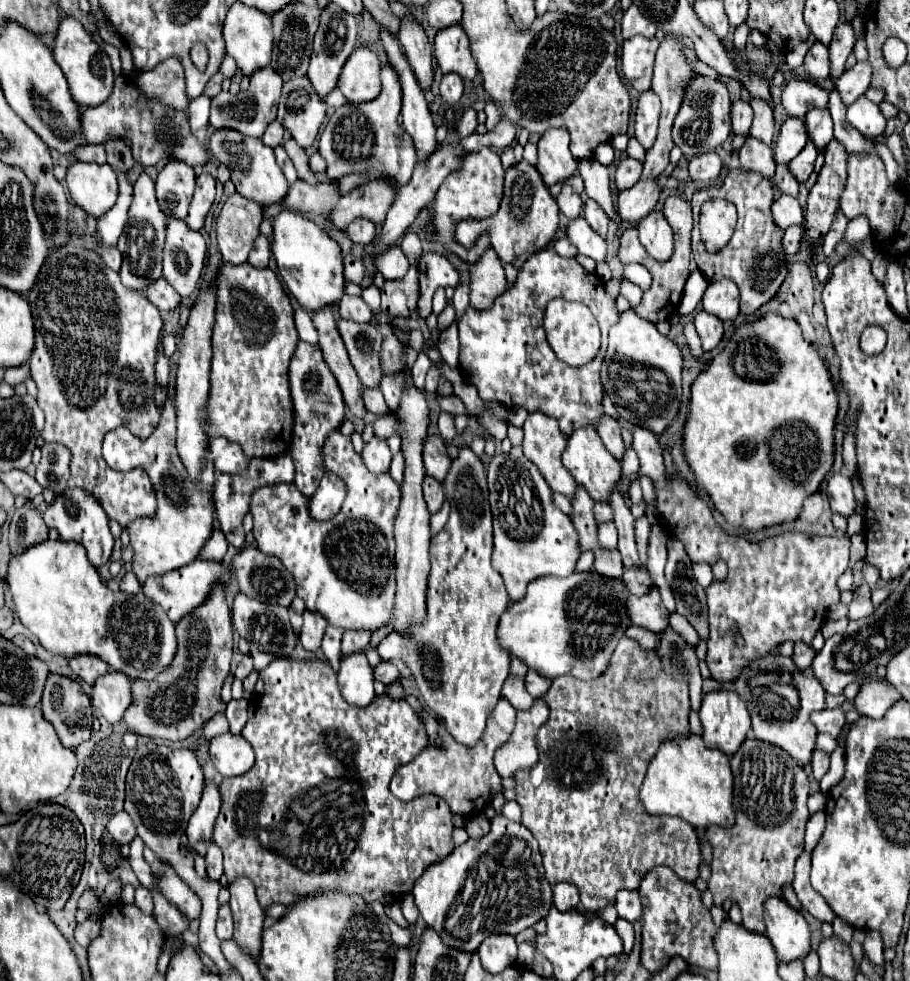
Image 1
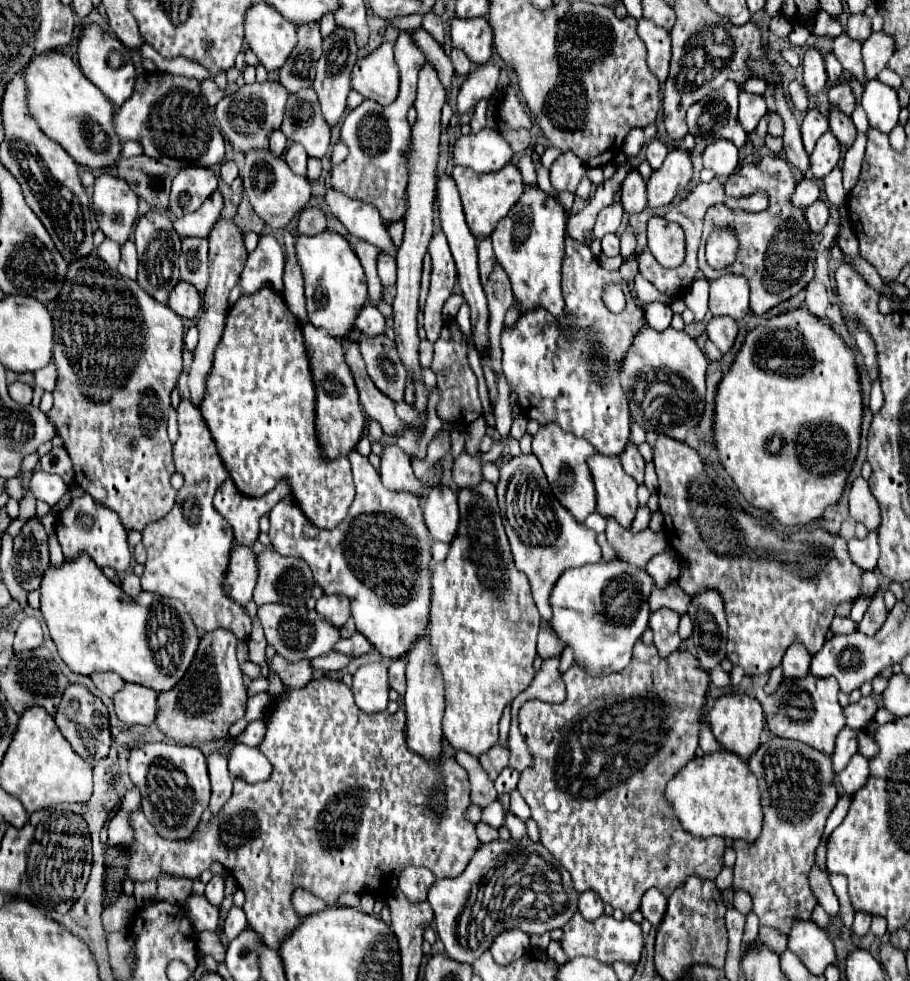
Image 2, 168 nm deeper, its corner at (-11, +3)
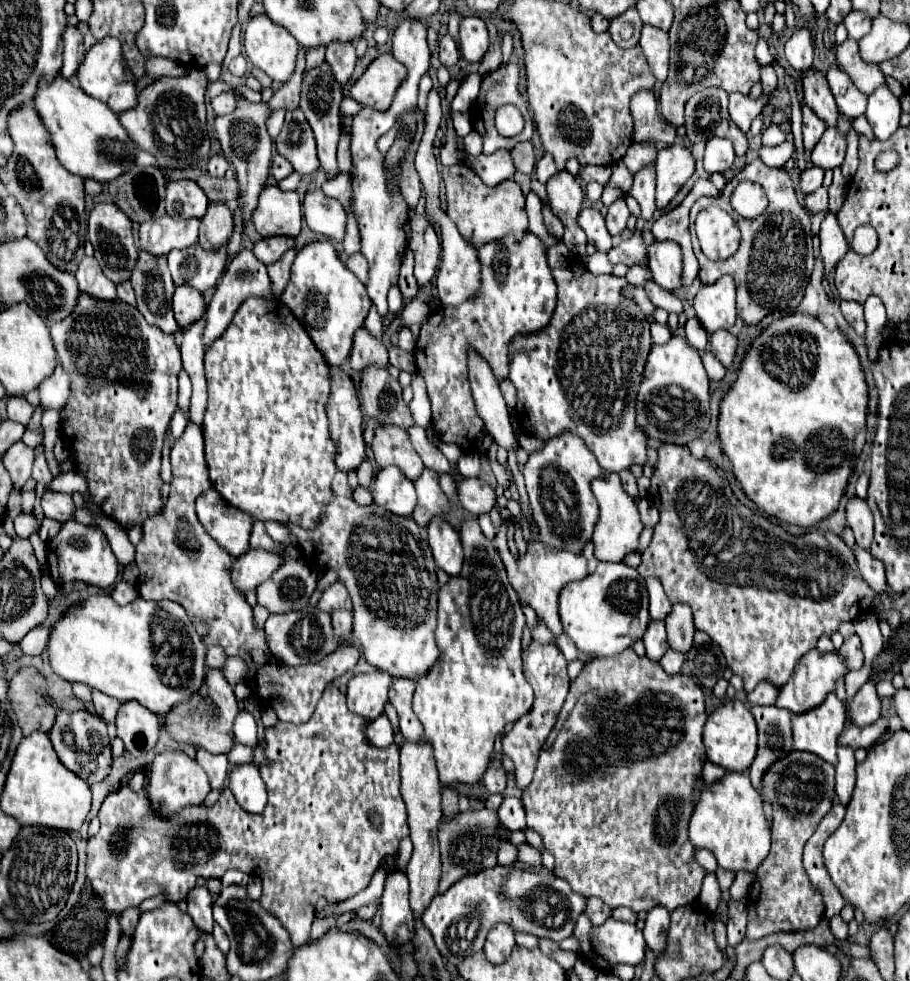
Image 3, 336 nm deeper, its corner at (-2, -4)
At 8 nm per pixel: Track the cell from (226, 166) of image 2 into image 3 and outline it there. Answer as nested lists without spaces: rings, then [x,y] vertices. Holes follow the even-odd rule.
[[[210,156],[208,160],[208,174],[210,176],[216,176],[216,178],[222,178],[228,170],[228,162],[224,156]]]

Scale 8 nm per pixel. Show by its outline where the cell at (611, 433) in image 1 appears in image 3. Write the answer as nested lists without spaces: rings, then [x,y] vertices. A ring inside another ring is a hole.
[[[622,470],[622,472],[618,472],[618,474],[620,474],[620,478],[622,478],[622,486],[624,486],[624,490],[628,492],[628,496],[632,496],[632,498],[638,500],[638,486],[636,486],[634,474],[632,474],[630,470]]]

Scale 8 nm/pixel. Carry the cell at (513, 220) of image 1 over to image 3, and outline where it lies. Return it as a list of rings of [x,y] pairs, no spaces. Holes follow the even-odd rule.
[[[530,230],[524,232],[520,240],[508,236],[500,242],[480,246],[478,256],[482,262],[482,290],[478,296],[460,306],[442,306],[440,310],[434,310],[428,322],[422,324],[420,338],[416,342],[416,366],[428,386],[432,426],[442,442],[462,444],[464,450],[474,448],[478,434],[484,428],[484,422],[474,408],[468,384],[468,346],[474,346],[484,354],[500,383],[508,376],[508,342],[518,332],[530,334],[542,330],[554,312],[556,298],[556,284],[548,266],[546,244]]]

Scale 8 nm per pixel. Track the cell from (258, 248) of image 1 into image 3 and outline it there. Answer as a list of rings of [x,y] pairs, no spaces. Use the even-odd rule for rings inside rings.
[[[242,250],[238,252],[230,264],[226,266],[226,272],[222,274],[220,282],[216,284],[216,292],[212,296],[212,302],[208,306],[208,322],[206,322],[206,330],[204,330],[204,346],[210,346],[224,330],[226,326],[230,324],[234,312],[238,310],[238,306],[248,298],[248,296],[258,296],[258,298],[278,298],[274,294],[274,288],[272,288],[272,282],[268,278],[268,272],[266,272],[266,264],[262,264],[254,254],[252,250]]]

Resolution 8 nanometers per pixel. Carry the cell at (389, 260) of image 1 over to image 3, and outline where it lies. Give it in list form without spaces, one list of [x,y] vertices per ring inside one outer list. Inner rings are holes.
[[[358,252],[358,254],[352,254],[348,260],[346,260],[346,266],[358,276],[358,280],[362,284],[368,282],[368,260]]]

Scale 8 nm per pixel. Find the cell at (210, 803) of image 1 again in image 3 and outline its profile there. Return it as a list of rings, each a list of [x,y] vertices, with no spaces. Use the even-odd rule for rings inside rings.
[[[198,748],[196,762],[198,762],[198,764],[204,768],[204,772],[208,774],[212,790],[220,790],[220,788],[224,786],[226,774],[228,774],[228,758],[226,758],[226,754],[224,754],[224,756],[222,756],[222,754],[210,754],[208,750]]]

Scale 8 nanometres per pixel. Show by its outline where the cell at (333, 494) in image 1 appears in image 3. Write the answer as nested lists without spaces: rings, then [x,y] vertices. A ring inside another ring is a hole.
[[[246,298],[224,334],[206,348],[208,406],[202,424],[206,464],[214,488],[230,506],[250,512],[256,520],[292,522],[306,530],[320,524],[322,510],[332,500],[332,478],[336,474],[336,446],[328,434],[326,418],[328,370],[330,364],[292,312],[280,302],[270,308],[270,302],[262,298]]]

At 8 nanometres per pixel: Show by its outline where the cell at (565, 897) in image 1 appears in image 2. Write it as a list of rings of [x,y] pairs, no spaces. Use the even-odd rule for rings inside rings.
[[[593,891],[581,893],[581,897],[579,897],[579,913],[585,919],[589,919],[589,921],[597,919],[603,913],[603,907],[605,905],[603,905],[603,901],[601,901],[601,897],[597,893],[593,893]]]

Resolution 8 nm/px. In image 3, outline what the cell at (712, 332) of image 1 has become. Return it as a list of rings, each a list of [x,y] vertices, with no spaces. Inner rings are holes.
[[[718,330],[710,336],[710,352],[726,366],[732,366],[734,360],[734,352],[736,352],[736,336],[732,336],[728,330]]]

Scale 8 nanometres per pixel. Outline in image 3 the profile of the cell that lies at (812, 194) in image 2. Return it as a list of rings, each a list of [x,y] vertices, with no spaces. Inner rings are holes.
[[[818,166],[802,170],[800,172],[800,192],[804,196],[812,194],[812,190],[818,190],[822,186],[822,178],[824,178],[824,170]]]

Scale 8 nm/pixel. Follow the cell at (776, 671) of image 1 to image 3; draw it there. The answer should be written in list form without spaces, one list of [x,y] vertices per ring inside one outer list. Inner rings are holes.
[[[828,694],[820,706],[804,714],[792,714],[794,750],[806,750],[836,764],[836,738],[844,730],[844,720],[846,706],[836,694]]]

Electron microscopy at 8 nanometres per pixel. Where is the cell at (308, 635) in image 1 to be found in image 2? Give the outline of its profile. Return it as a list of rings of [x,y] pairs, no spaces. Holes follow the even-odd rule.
[[[323,595],[317,601],[317,611],[319,611],[319,615],[329,617],[337,629],[341,629],[345,625],[345,621],[351,617],[349,599],[341,597],[341,595]]]

